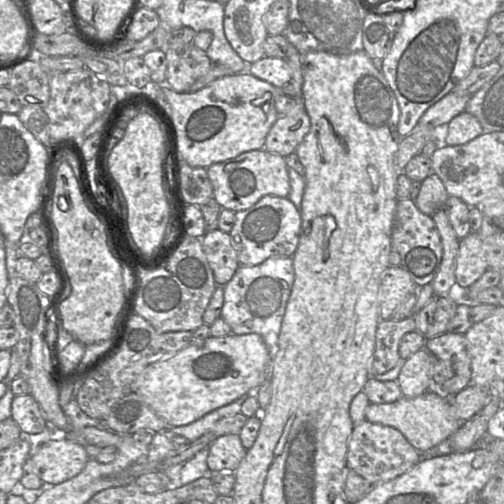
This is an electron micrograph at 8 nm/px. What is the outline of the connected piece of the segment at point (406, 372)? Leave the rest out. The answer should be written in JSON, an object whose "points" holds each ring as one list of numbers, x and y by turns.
{"points":[[421,349,412,354,405,363,398,376,398,384,405,398,415,398,431,388,432,354]]}

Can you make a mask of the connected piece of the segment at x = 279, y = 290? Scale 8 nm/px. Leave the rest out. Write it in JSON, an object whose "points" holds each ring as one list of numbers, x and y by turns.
{"points":[[270,257,259,265,239,266,232,279,223,286,224,304,221,318,235,335,259,334,273,360,278,347,286,305,295,279,292,257]]}

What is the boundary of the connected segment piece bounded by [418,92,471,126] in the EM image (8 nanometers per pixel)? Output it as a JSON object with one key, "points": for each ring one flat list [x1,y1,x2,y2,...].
{"points":[[450,92,427,109,419,120,419,126,448,124,454,117,465,111,471,97]]}

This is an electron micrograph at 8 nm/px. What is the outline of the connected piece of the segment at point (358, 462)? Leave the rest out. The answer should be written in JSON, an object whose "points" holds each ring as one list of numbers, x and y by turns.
{"points":[[368,420,354,426,348,441,347,466,370,483,383,483,402,475,422,459,416,450,397,429]]}

